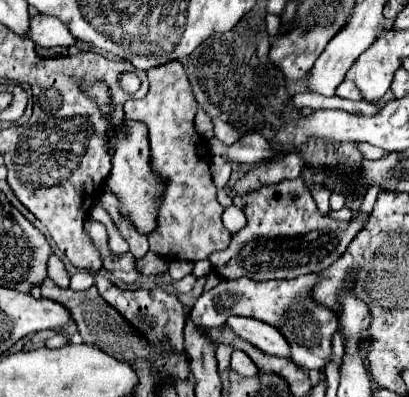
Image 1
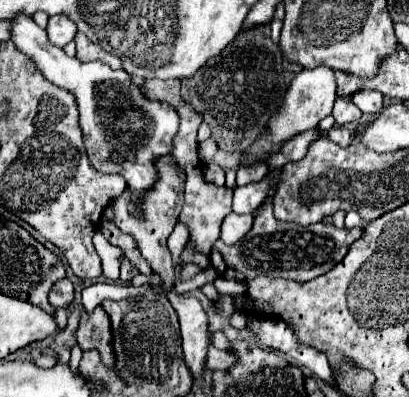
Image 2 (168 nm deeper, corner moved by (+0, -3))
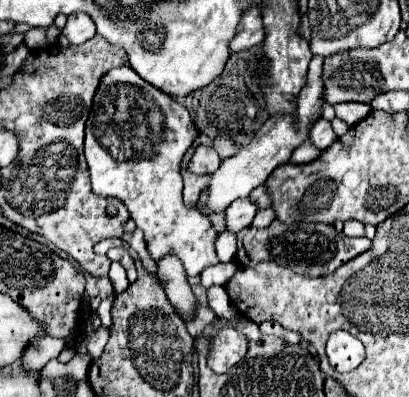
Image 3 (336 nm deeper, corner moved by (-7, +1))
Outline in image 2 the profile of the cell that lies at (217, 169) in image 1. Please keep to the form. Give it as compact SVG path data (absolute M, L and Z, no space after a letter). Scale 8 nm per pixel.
M318 66L318 68L302 68L294 80L290 82L286 96L284 96L284 104L280 106L280 112L276 112L276 116L272 116L272 120L268 120L268 128L264 128L264 132L260 134L258 140L252 142L252 146L246 150L244 158L230 170L226 171L226 186L228 188L236 188L236 174L240 166L250 166L254 162L266 160L272 152L278 152L282 148L284 142L292 140L294 136L298 136L300 132L306 132L310 128L316 128L318 122L326 116L330 116L332 106L336 100L336 80L334 80L334 70L328 66Z

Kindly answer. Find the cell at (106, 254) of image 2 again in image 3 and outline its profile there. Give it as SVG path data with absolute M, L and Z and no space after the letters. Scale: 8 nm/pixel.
M113 262L113 264L111 264L111 270L109 270L109 274L107 274L107 276L111 278L111 282L113 282L113 286L115 286L115 292L117 292L117 294L121 294L123 290L127 290L129 280L127 280L125 268L123 268L119 262Z

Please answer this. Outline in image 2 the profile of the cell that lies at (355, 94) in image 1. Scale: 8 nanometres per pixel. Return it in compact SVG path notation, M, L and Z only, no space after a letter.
M364 90L356 92L352 96L352 102L364 112L364 114L378 114L384 108L384 96L376 90Z

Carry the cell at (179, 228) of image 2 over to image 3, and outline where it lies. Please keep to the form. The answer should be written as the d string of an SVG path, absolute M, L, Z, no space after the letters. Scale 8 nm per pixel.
M195 146L190 147L189 150L187 150L181 162L181 175L184 183L183 201L187 208L195 208L199 192L201 192L201 190L209 184L209 180L211 180L211 176L209 176L209 174L199 178L199 176L193 176L193 174L189 174L189 172L187 172L187 162L191 160L193 152L195 152Z

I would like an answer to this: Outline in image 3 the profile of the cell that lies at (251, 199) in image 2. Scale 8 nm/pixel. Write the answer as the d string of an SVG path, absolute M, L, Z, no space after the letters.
M239 198L225 212L227 212L227 230L239 232L251 226L253 216L257 214L257 204L251 198Z

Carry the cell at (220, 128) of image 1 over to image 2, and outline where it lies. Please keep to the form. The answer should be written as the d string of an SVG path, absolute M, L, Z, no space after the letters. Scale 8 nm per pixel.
M264 161L254 162L250 166L241 166L238 170L236 182L238 186L244 186L251 182L258 182L269 172L268 165Z

